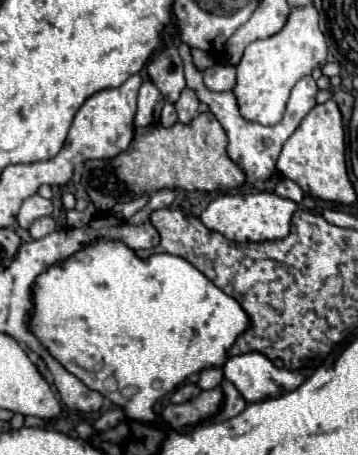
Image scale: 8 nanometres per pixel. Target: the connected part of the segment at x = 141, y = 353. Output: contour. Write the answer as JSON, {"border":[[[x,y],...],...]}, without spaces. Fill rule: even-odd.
{"border":[[[92,240],[88,248],[80,248],[80,252],[74,252],[66,262],[52,264],[48,270],[44,270],[34,286],[32,286],[32,314],[30,314],[30,332],[40,340],[40,344],[78,380],[82,380],[88,388],[100,392],[102,396],[110,398],[114,404],[124,408],[126,416],[130,420],[140,420],[142,424],[150,424],[156,420],[156,414],[152,406],[166,396],[170,390],[174,390],[178,384],[182,384],[190,374],[196,374],[204,368],[214,368],[214,366],[224,366],[226,362],[226,352],[234,344],[234,340],[246,330],[248,326],[248,316],[242,310],[242,306],[228,294],[224,294],[212,280],[208,280],[196,266],[188,264],[188,260],[172,254],[152,254],[148,258],[138,258],[132,248],[124,248],[120,240]]]}

